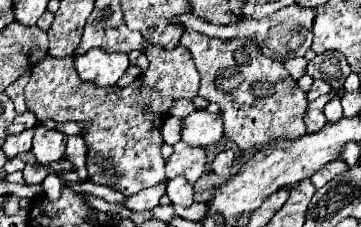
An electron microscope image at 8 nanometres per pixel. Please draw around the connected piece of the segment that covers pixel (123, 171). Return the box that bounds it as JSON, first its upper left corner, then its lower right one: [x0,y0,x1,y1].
[25,41,199,197]

